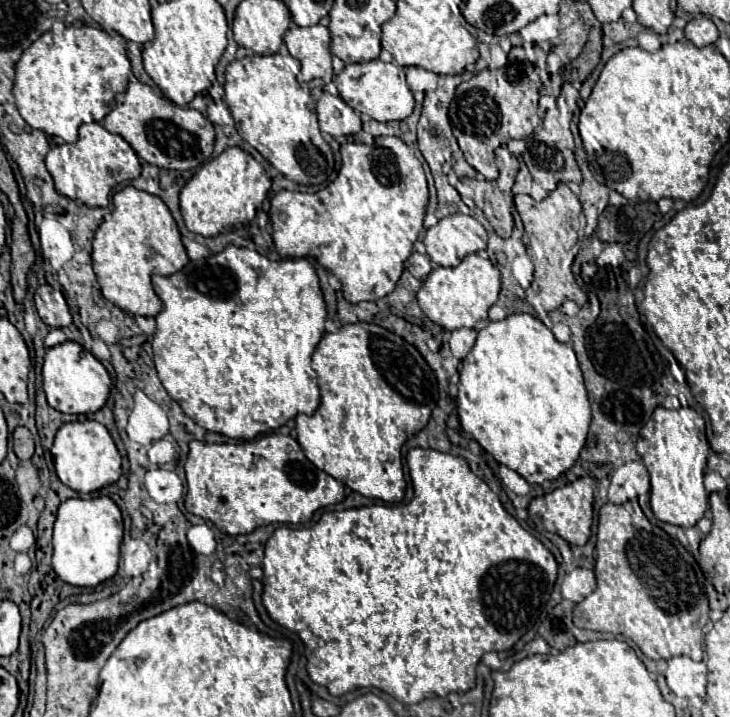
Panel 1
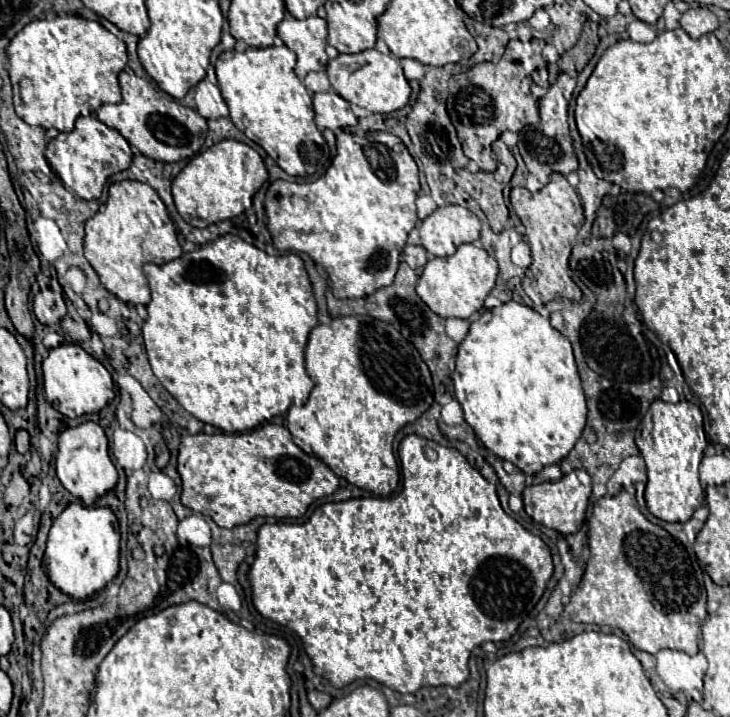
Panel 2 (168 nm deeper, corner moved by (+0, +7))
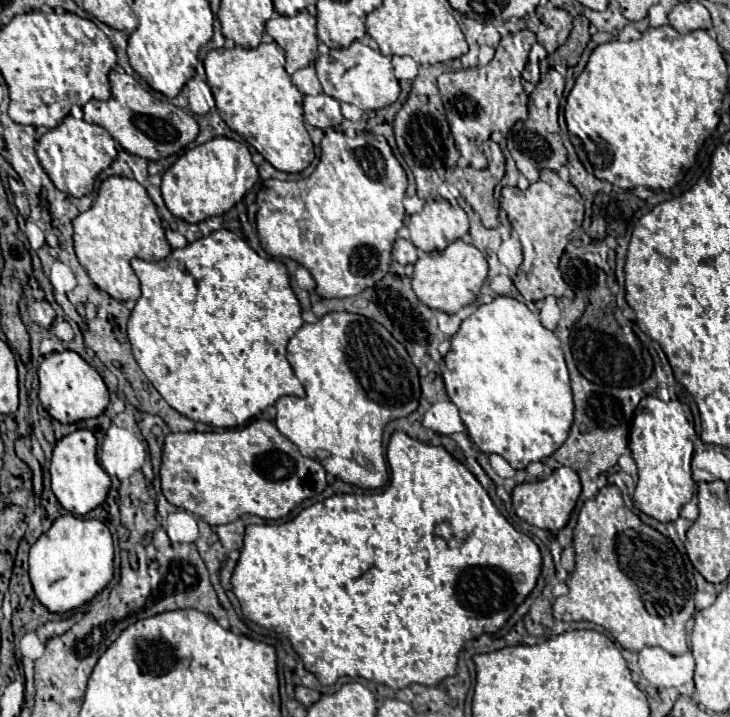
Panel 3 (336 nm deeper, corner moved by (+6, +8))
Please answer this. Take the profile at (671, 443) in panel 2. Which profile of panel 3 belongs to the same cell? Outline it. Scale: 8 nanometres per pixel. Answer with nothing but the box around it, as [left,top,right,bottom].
[629,396,696,522]

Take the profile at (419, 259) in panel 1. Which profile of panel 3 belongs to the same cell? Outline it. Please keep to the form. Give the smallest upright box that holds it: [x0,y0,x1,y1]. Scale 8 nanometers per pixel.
[392,238,418,266]

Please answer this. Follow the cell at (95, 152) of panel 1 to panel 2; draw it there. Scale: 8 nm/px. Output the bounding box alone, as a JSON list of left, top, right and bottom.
[46,115,132,199]

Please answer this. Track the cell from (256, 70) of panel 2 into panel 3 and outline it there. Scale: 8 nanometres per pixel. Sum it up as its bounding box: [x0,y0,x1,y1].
[204,44,316,172]

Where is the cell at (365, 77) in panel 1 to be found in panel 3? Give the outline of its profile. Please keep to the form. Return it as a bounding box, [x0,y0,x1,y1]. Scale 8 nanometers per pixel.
[314,42,400,110]

